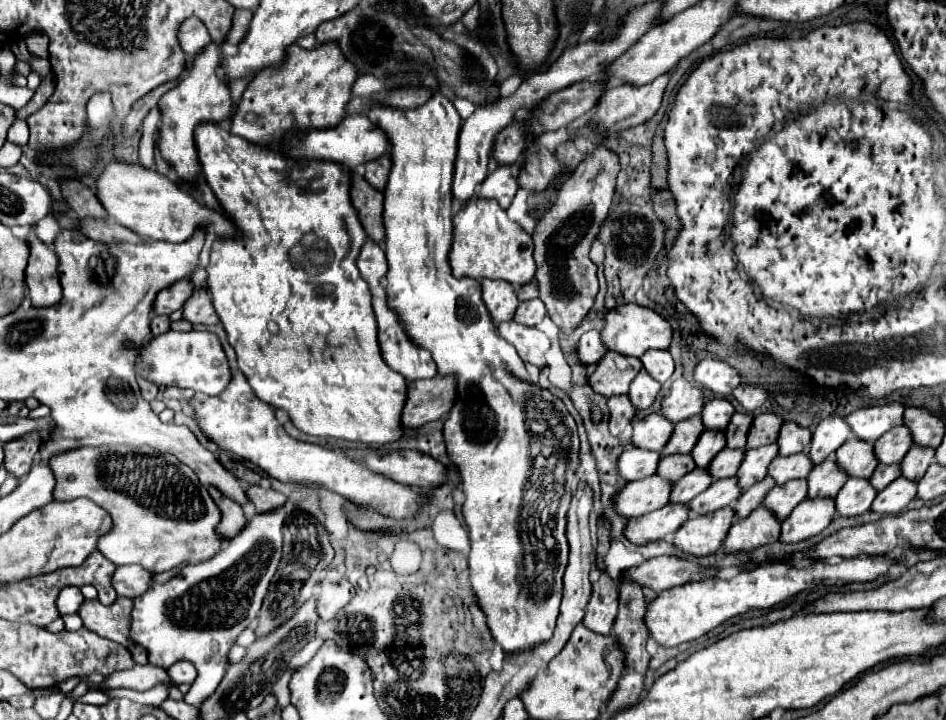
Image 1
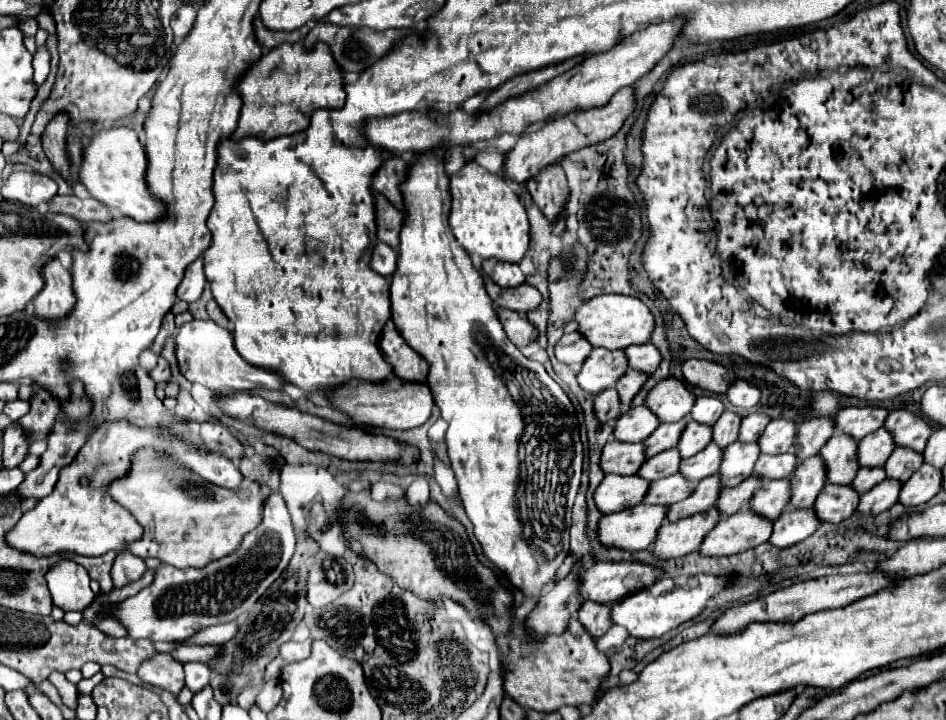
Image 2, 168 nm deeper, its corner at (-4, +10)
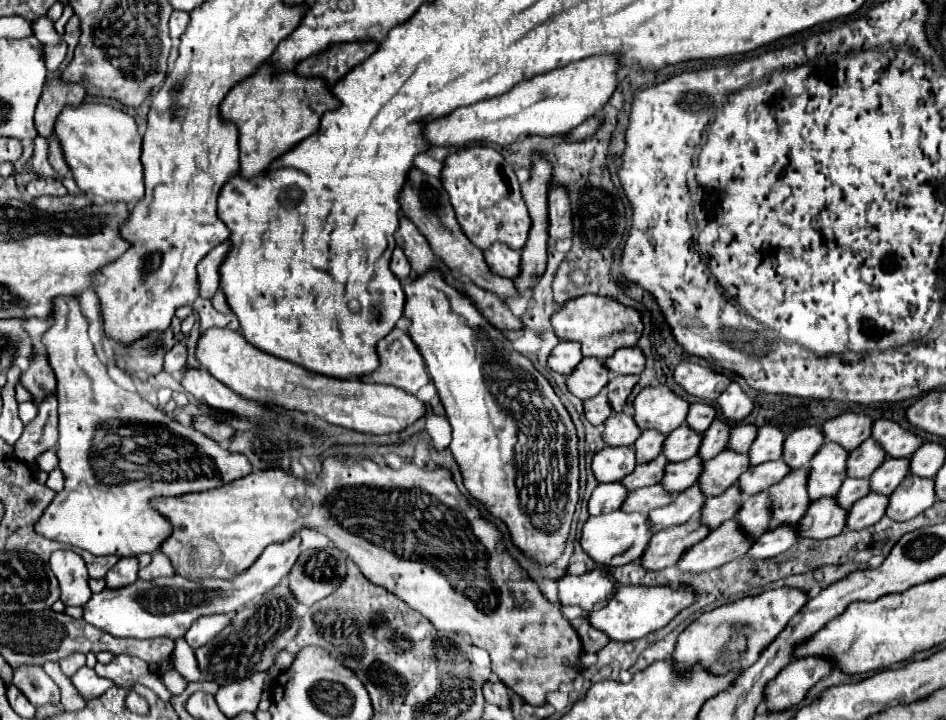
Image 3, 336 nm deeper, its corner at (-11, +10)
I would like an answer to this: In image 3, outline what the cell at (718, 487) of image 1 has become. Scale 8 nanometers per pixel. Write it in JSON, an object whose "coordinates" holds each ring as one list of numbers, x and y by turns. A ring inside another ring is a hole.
{"coordinates":[[692,485,686,491,676,493,672,505,652,509,652,513,648,513,648,523,652,533,686,523,692,515,696,515,702,509,702,505,704,505,704,495,698,485]]}

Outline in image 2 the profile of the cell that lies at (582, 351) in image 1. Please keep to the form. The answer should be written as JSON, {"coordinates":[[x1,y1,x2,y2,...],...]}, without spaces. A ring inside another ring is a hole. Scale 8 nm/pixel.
{"coordinates":[[577,331,565,333,555,345,557,359,573,367,581,367,585,357,589,357,591,351,593,351,593,345,589,345,589,341,585,341,585,337,581,337,581,333]]}

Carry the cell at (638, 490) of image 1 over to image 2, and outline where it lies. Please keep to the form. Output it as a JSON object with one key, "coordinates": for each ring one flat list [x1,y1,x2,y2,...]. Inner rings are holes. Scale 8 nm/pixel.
{"coordinates":[[605,475,605,479,595,491,595,503,603,513,617,513,621,509,629,509,633,505,643,503,649,485,651,483,639,475,633,477]]}

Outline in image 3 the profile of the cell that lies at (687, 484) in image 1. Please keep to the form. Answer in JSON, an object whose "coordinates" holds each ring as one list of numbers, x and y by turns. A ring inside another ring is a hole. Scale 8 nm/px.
{"coordinates":[[652,485,644,489,636,489,628,493,628,501,624,501,624,511,626,513,648,513,652,509,664,507,672,501,672,495,662,487,662,485]]}

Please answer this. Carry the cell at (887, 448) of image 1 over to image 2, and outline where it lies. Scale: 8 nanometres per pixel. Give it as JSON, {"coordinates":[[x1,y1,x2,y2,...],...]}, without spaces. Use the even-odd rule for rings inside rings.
{"coordinates":[[881,427,877,429,877,433,871,433,869,437,863,437,859,441,859,465,861,467,877,467,877,465,885,465,885,457,889,457,889,453,893,453,895,445,893,445,893,437,891,433]]}

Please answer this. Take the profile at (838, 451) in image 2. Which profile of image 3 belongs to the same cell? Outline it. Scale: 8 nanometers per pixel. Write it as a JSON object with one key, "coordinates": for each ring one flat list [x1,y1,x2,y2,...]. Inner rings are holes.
{"coordinates":[[826,441,810,461,808,473,808,497,816,501,820,497,834,497,846,477,848,453,840,445]]}

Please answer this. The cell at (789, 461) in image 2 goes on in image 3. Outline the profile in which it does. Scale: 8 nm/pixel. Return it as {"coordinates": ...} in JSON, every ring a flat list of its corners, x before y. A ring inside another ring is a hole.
{"coordinates":[[782,459,780,461,768,461,762,465,750,467,746,473,742,473,738,477,738,487,740,487,744,497,750,497,750,495,766,491,770,485,780,481,788,471,790,471,790,467]]}

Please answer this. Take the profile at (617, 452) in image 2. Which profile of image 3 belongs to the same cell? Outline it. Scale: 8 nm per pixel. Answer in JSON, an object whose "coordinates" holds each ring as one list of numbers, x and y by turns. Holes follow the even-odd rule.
{"coordinates":[[604,447,592,457,592,473,598,483,614,483,632,473,636,457,632,447]]}

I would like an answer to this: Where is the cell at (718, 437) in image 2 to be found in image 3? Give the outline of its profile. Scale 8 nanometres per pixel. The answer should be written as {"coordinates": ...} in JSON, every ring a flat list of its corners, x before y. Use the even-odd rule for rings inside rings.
{"coordinates":[[714,421,704,433,702,433,702,441,700,441,700,449,698,455,702,459,712,459,716,457,720,451,724,451,726,441,730,435,730,427,724,421]]}

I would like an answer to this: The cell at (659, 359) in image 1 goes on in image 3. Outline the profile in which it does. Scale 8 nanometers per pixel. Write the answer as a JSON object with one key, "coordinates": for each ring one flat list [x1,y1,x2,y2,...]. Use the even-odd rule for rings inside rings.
{"coordinates":[[638,347,618,349,612,357,604,359,604,365,618,375,638,375,644,369,644,355]]}

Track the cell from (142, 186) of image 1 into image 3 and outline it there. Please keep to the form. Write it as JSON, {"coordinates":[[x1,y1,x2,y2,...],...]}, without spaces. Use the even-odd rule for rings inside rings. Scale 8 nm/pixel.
{"coordinates":[[100,101,64,105,54,123,54,135,60,141,64,161,82,193,102,197,106,201,128,203,144,197,144,171,140,163,142,139,138,137,134,117]]}

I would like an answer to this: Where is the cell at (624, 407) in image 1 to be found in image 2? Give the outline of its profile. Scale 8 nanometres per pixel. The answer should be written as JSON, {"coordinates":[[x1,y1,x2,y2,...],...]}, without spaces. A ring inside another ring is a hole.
{"coordinates":[[605,389,595,395,595,413,601,423,615,421,615,415,621,415,621,401,615,389]]}

